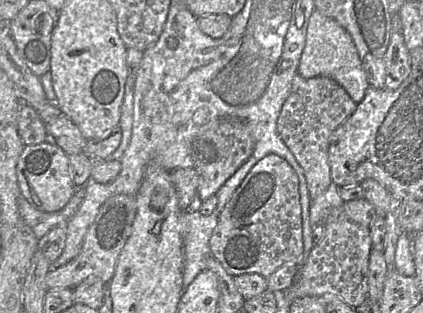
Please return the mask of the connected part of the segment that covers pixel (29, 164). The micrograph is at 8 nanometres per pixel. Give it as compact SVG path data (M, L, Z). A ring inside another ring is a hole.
M47 142L24 147L16 165L16 174L23 197L34 208L45 212L61 210L77 189L70 175L68 155L58 145Z

